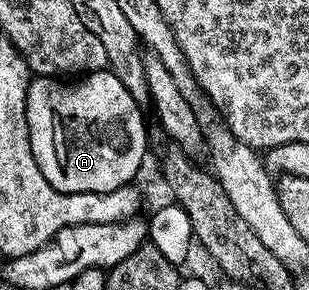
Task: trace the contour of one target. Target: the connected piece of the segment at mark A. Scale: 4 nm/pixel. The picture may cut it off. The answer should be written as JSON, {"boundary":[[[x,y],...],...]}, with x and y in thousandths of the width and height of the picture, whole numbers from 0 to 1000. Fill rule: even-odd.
{"boundary":[[[353,238],[298,245],[246,269],[239,283],[207,279],[191,266],[104,269],[94,321],[87,324],[87,359],[81,362],[87,428],[94,431],[94,500],[107,514],[107,541],[133,583],[146,624],[159,624],[159,638],[172,638],[172,652],[207,659],[214,672],[223,666],[340,666],[350,672],[366,652],[414,641],[434,621],[424,614],[447,597],[450,572],[463,562],[463,531],[476,521],[476,438],[463,428],[463,397],[450,383],[460,383],[453,359],[430,348],[417,307],[405,307],[405,293],[392,293],[385,269]]]}

